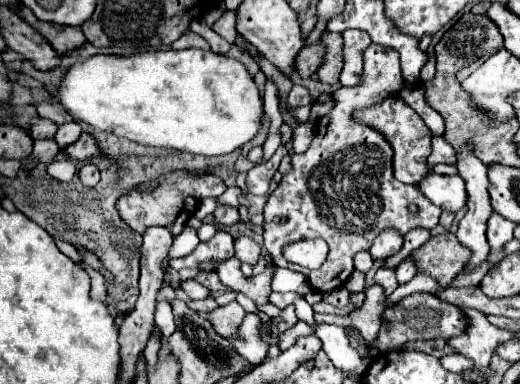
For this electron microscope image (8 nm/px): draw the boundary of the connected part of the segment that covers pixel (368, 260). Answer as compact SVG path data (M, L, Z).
M362 251L362 253L358 253L356 257L354 257L354 267L356 269L360 269L360 271L370 271L372 269L372 265L374 265L374 259L370 257L370 253L368 251Z

